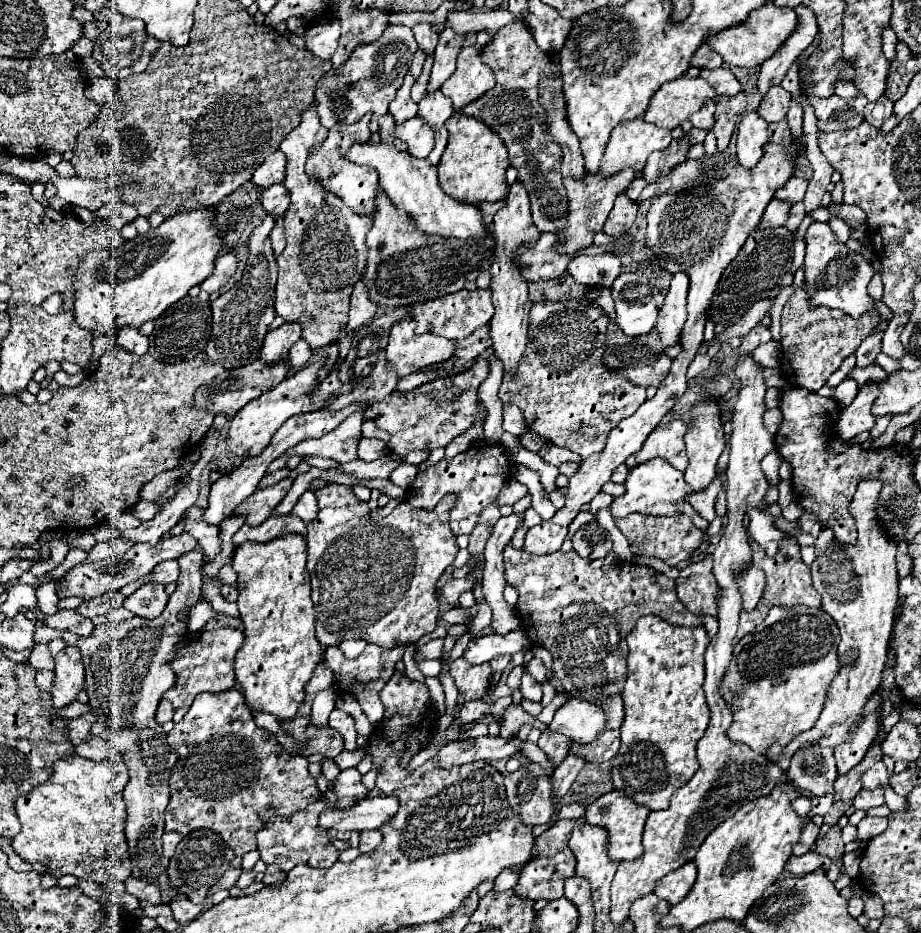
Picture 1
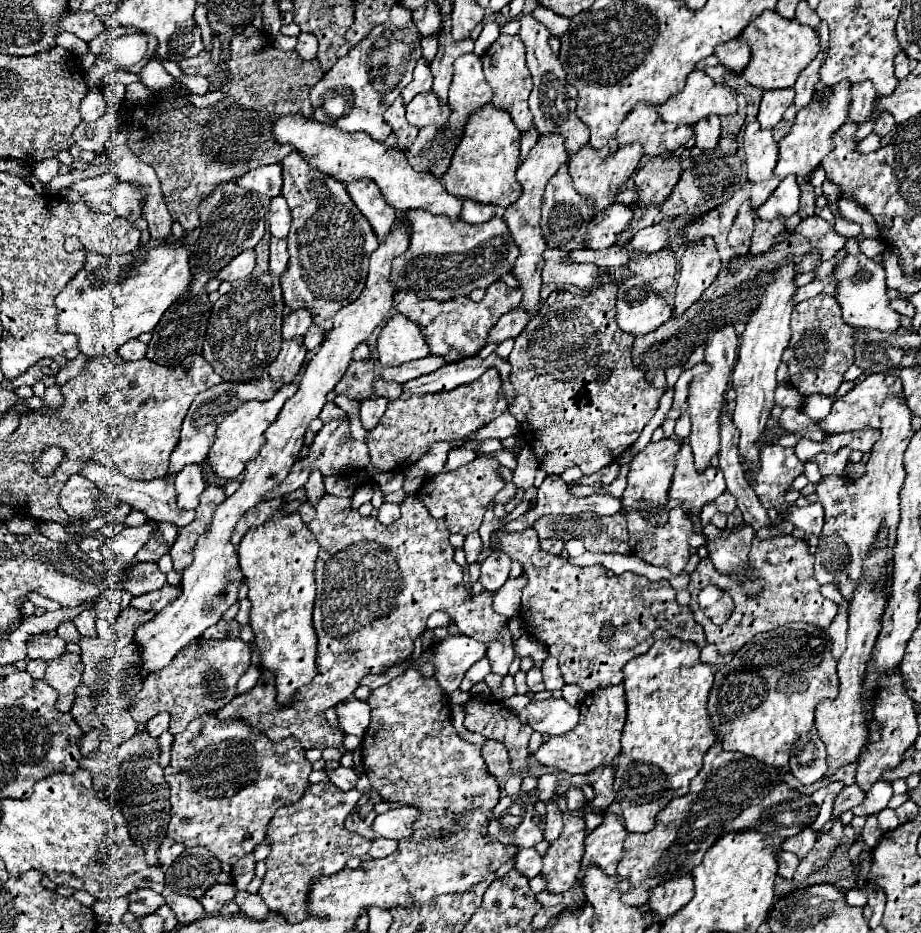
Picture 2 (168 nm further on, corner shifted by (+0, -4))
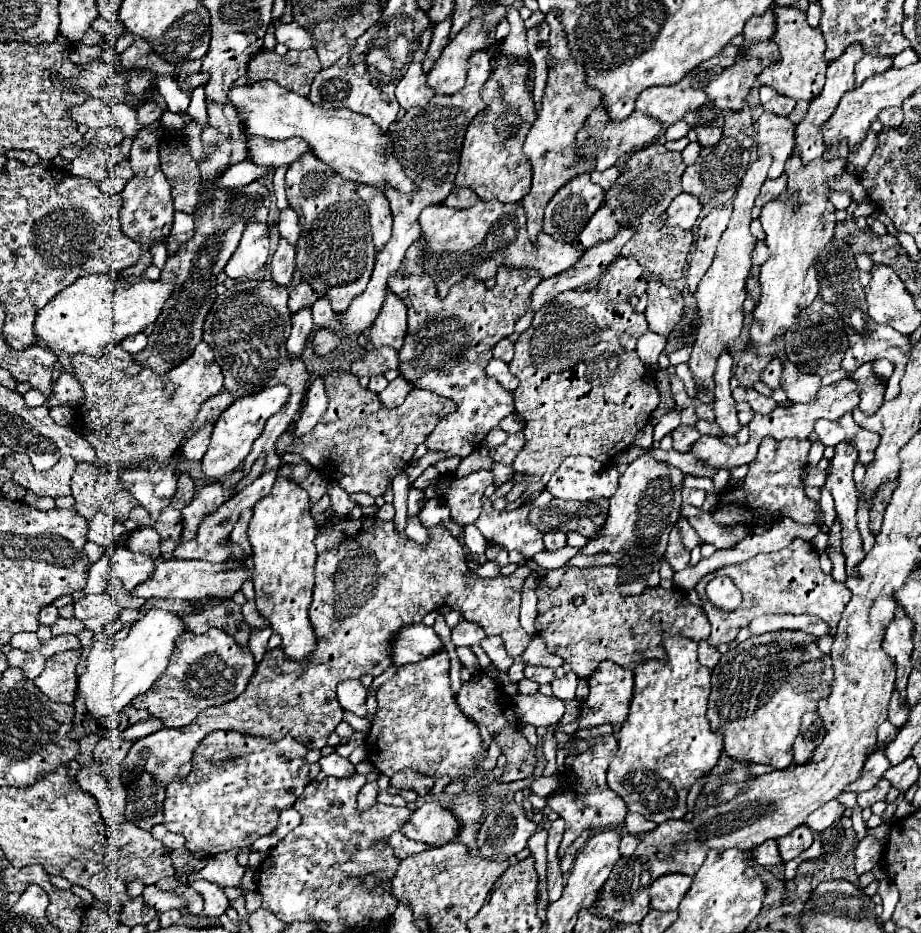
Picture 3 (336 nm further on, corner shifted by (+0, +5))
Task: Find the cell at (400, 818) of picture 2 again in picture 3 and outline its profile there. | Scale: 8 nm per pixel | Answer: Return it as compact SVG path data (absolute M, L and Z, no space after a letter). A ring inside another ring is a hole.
M425 802L413 812L409 824L405 824L401 832L417 842L443 846L455 840L459 828L459 820L447 808L443 808L437 802Z

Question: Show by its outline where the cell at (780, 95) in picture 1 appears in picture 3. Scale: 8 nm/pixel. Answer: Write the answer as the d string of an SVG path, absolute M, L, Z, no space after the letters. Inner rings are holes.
M761 86L761 104L765 110L781 114L781 116L789 116L791 110L795 108L795 100L789 100L789 98L773 92L769 86Z

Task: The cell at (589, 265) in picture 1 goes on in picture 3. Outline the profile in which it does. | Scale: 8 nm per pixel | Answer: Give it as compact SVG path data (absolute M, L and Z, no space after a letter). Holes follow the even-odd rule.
M499 200L477 202L471 208L457 210L447 208L443 204L427 206L421 212L421 228L427 238L427 254L425 254L425 274L429 274L437 288L439 296L447 294L449 288L465 278L467 274L475 274L479 280L493 278L499 266L509 268L537 268L545 278L557 276L571 268L581 256L583 250L573 248L567 242L559 242L549 234L541 232L535 242L529 242L523 218L523 206L505 204Z

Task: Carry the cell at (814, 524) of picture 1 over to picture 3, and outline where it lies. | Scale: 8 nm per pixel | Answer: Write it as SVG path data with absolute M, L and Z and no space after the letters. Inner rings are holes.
M763 440L759 446L759 452L753 464L749 464L749 471L743 480L743 486L731 488L729 492L719 494L719 502L715 510L711 512L715 524L723 528L733 528L737 524L759 524L761 516L773 516L777 510L783 516L789 516L791 520L799 524L813 524L817 520L815 506L817 502L809 500L805 496L803 485L803 470L807 468L807 454L809 454L811 442L809 440Z

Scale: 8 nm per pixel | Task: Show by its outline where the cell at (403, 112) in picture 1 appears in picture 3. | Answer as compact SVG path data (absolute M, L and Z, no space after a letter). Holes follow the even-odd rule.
M451 16L445 18L443 22L439 22L439 24L433 28L431 46L429 46L429 52L427 52L427 58L425 58L425 70L431 70L433 64L439 60L443 48L445 48L447 42L449 42L449 34L451 34Z

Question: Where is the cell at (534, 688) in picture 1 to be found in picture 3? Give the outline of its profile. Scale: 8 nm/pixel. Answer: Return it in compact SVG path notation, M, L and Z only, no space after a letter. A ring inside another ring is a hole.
M527 664L527 666L525 666L525 678L535 680L535 682L539 682L539 684L547 684L547 682L553 682L555 676L553 676L553 670L551 670L551 668Z

